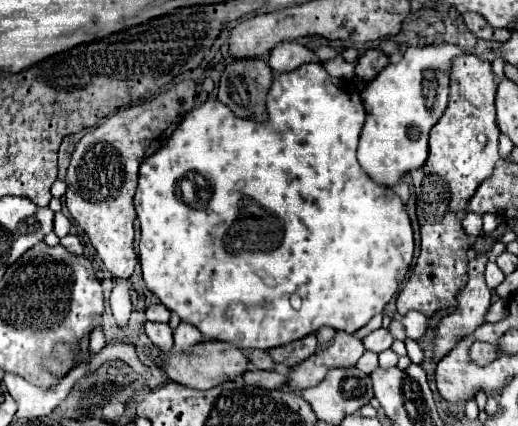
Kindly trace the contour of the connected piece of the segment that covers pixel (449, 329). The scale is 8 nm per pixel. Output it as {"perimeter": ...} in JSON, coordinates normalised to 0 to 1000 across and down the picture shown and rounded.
{"perimeter":[[[919,599],[915,608],[907,608],[907,617],[903,617],[903,664],[900,664],[900,674],[884,688],[884,721],[880,721],[880,730],[873,735],[873,739],[865,739],[849,763],[846,763],[846,791],[842,791],[842,800],[838,800],[838,810],[834,810],[834,824],[838,824],[838,838],[842,838],[842,847],[846,843],[853,843],[857,833],[865,833],[876,815],[880,815],[880,805],[892,796],[892,791],[900,791],[903,782],[911,782],[923,763],[931,763],[934,758],[934,739],[938,739],[938,730],[942,730],[942,721],[946,721],[946,702],[950,702],[950,683],[946,683],[946,674],[938,669],[938,655],[934,655],[934,627],[938,627],[938,617],[942,617],[942,599]]]}

